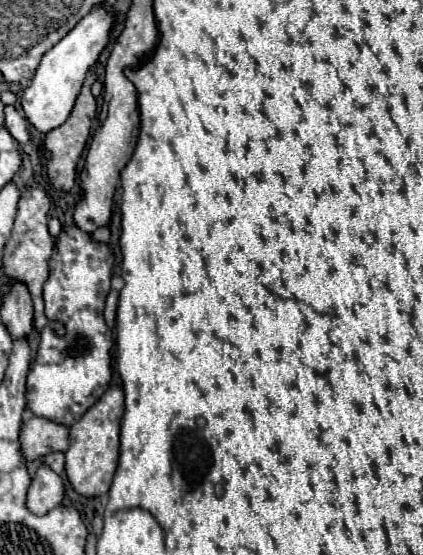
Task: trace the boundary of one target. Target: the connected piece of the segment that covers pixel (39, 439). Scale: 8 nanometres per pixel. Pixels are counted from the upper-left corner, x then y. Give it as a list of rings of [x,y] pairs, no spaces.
[[[29,416],[21,430],[21,448],[27,460],[41,458],[49,452],[65,452],[69,444],[69,428],[47,418]]]

